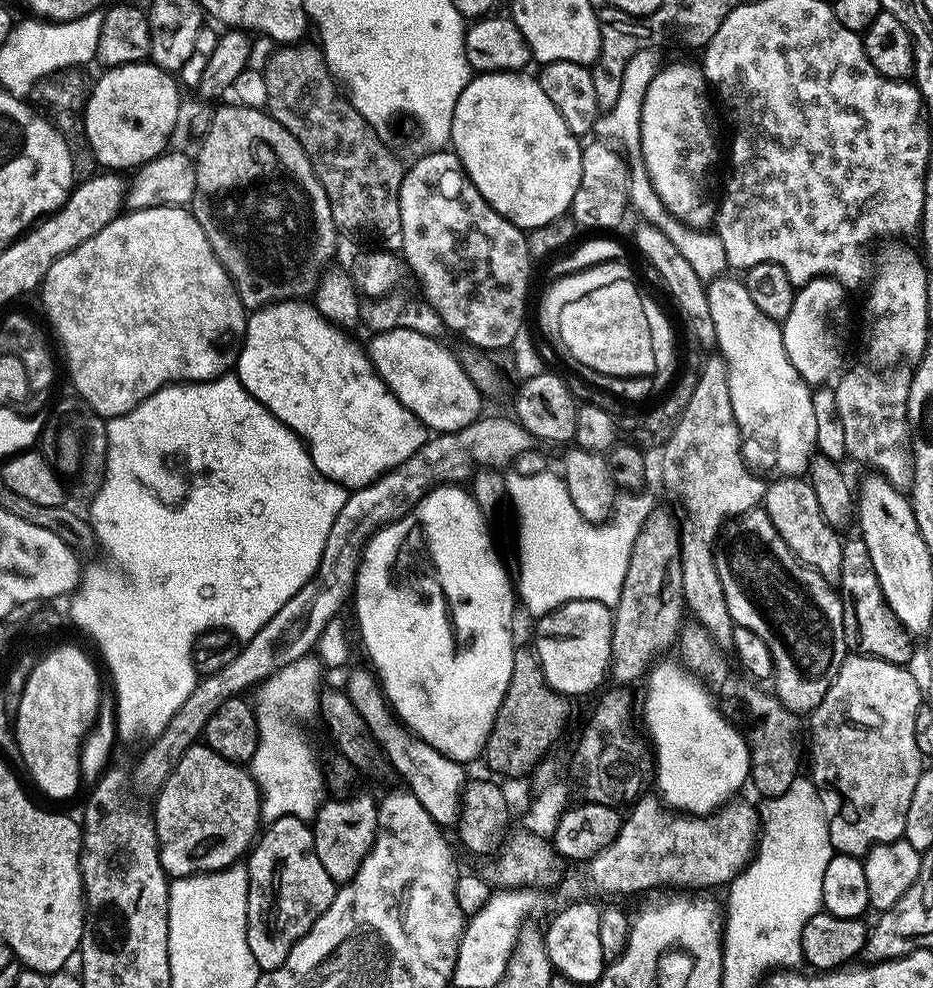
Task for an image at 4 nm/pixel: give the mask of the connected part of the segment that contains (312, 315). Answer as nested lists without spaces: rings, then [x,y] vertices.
[[[300,298],[278,300],[255,309],[248,318],[244,345],[234,374],[244,389],[262,402],[291,432],[304,441],[317,470],[349,490],[364,488],[406,462],[426,441],[424,423],[414,415],[376,373],[365,345],[324,317],[315,303]]]

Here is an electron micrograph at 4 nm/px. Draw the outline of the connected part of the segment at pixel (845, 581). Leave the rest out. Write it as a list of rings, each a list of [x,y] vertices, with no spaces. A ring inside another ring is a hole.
[[[859,538],[845,539],[842,543],[842,574],[838,585],[840,601],[844,607],[844,641],[853,653],[877,656],[891,664],[907,665],[912,656],[913,637],[902,626],[900,619],[890,610],[874,574],[866,542]]]

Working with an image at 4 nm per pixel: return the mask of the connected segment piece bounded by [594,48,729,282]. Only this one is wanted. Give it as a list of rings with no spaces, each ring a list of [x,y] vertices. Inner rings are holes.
[[[643,48],[634,54],[634,58],[630,58],[630,62],[622,74],[622,91],[618,94],[618,102],[614,102],[612,108],[601,111],[596,118],[594,132],[600,138],[617,136],[620,139],[621,145],[619,144],[619,147],[622,149],[630,169],[628,173],[628,202],[631,211],[633,213],[637,212],[641,216],[639,219],[643,223],[654,225],[662,234],[666,234],[666,238],[670,238],[670,242],[674,242],[678,254],[682,254],[682,258],[686,258],[686,262],[690,262],[694,274],[698,274],[701,282],[711,282],[729,271],[726,249],[722,247],[722,238],[718,238],[715,231],[692,228],[690,225],[685,224],[681,217],[670,214],[670,210],[666,210],[662,198],[658,198],[654,186],[650,182],[648,171],[644,165],[644,157],[640,154],[642,102],[650,82],[662,67],[662,60],[659,60],[655,56],[656,54],[651,48]]]

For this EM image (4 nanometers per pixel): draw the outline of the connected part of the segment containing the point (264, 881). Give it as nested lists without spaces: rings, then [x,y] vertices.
[[[283,816],[271,821],[259,833],[246,856],[248,870],[248,929],[250,954],[263,971],[269,972],[282,962],[286,954],[318,922],[318,918],[334,902],[336,885],[326,874],[314,850],[312,829],[296,816]]]

